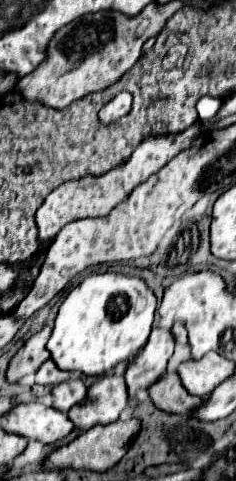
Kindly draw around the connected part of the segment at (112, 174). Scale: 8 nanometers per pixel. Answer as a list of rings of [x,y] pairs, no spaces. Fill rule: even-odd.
[[[200,121],[200,123],[192,125],[190,129],[178,133],[174,137],[172,135],[166,135],[166,137],[148,137],[148,139],[144,139],[136,147],[136,151],[132,153],[132,157],[124,165],[108,171],[106,175],[102,175],[102,177],[90,177],[88,175],[88,177],[78,179],[78,181],[66,181],[66,183],[62,183],[58,189],[54,189],[46,197],[46,201],[42,203],[42,207],[36,213],[40,241],[44,241],[44,245],[48,245],[48,241],[52,241],[66,223],[72,223],[76,219],[84,219],[84,217],[104,217],[104,215],[108,215],[120,201],[124,201],[130,195],[130,191],[136,185],[140,185],[142,181],[146,181],[152,173],[160,171],[164,163],[168,163],[172,157],[176,157],[176,153],[180,153],[182,149],[188,149],[194,143],[194,139],[202,131],[206,131],[208,125],[210,123]]]

